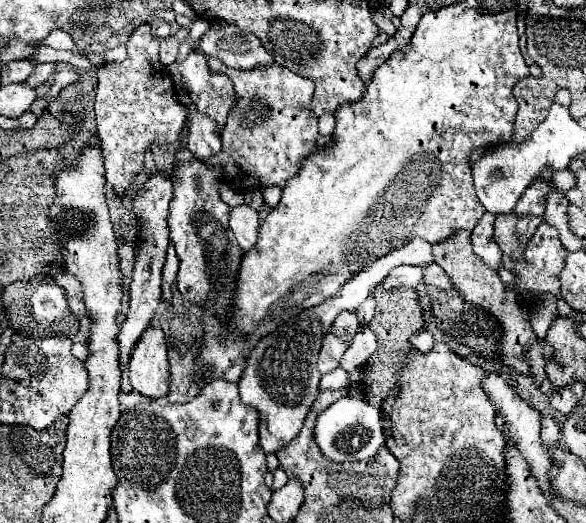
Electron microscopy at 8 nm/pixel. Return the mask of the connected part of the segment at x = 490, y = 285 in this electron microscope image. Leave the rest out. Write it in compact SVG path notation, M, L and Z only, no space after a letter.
M454 231L448 239L435 244L433 246L434 261L446 271L446 275L458 287L458 291L462 293L466 303L470 303L474 307L482 307L482 311L490 311L490 315L498 315L498 323L502 323L502 327L506 327L506 339L502 339L502 351L506 351L506 359L500 359L500 365L508 365L508 367L516 369L518 373L532 377L532 369L530 369L528 359L524 355L528 351L528 345L542 343L546 361L552 359L554 349L534 333L530 319L528 319L528 313L524 311L524 307L518 301L518 295L514 291L510 291L500 281L496 271L490 271L490 267L486 267L486 263L482 263L474 255L470 235L472 235L470 231Z

